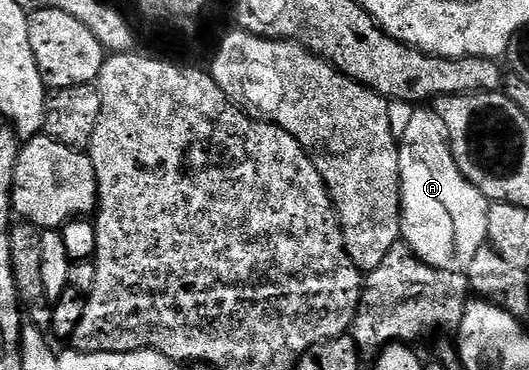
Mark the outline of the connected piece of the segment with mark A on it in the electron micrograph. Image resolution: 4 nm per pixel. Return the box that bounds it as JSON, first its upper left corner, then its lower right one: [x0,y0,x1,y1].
[399,108,490,273]

